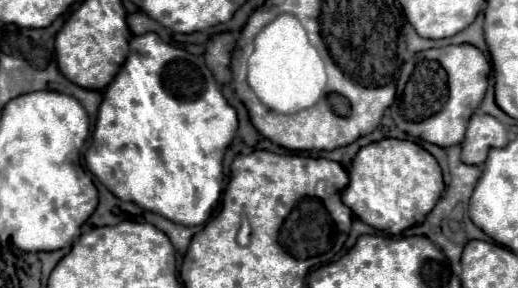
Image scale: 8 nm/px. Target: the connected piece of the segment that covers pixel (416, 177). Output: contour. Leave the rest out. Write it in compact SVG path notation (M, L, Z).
M384 138L360 148L352 160L344 204L356 214L356 218L372 228L386 234L400 234L402 230L424 222L428 212L436 206L442 190L442 170L430 152L410 140Z

